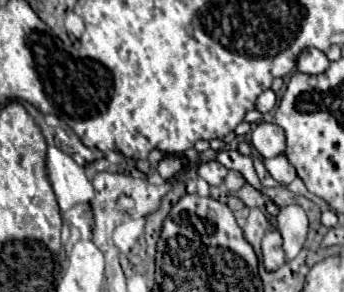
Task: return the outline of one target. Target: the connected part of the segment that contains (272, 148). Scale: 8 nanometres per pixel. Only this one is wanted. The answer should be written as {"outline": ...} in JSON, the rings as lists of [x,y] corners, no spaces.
{"outline":[[[259,123],[251,135],[251,141],[265,159],[285,153],[285,131],[275,123]]]}

